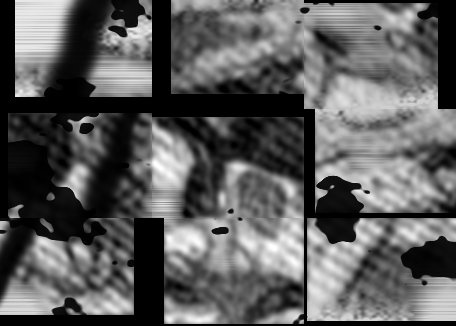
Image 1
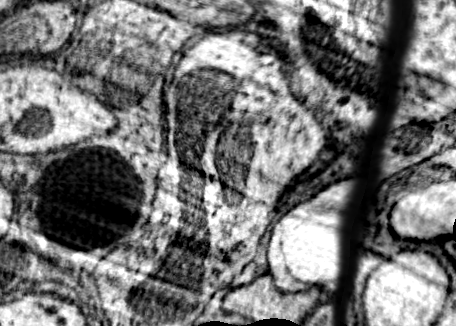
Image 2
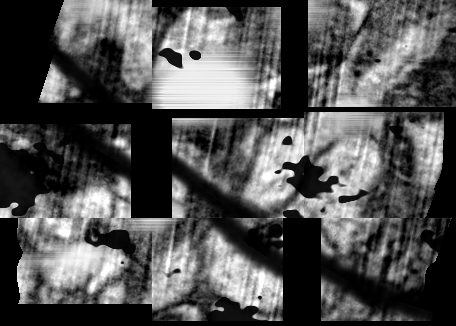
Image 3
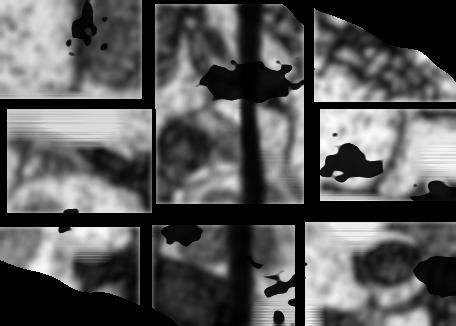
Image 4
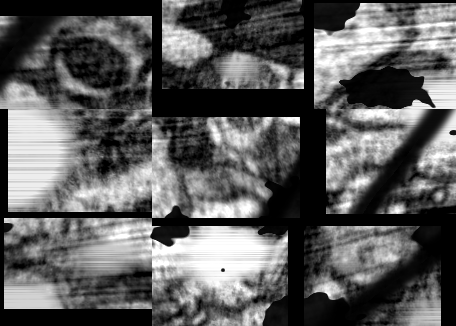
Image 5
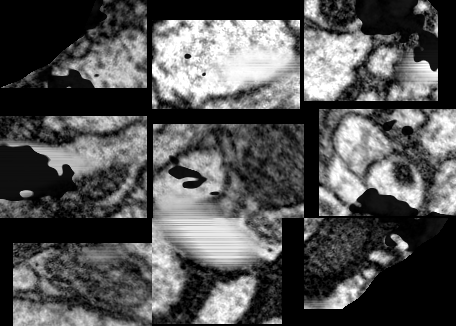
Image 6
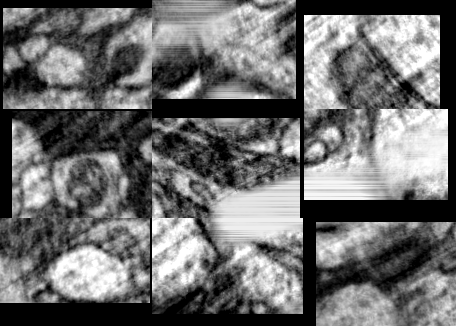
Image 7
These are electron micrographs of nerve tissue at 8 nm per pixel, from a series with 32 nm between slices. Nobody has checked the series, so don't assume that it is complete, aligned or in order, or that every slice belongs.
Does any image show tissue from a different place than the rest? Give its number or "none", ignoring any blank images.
2

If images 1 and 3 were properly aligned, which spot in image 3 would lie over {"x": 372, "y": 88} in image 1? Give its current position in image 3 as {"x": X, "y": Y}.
{"x": 258, "y": 172}

